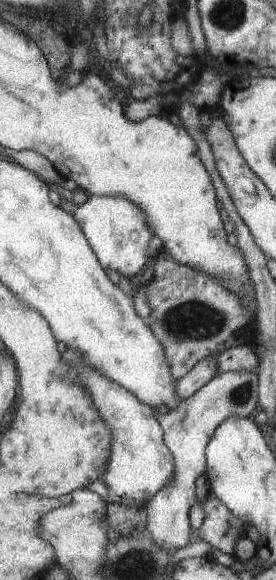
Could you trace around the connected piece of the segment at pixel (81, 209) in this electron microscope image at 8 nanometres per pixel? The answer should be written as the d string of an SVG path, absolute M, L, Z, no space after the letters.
M90 195L77 207L73 218L104 269L111 268L122 277L131 278L147 264L152 232L145 213L125 196Z

